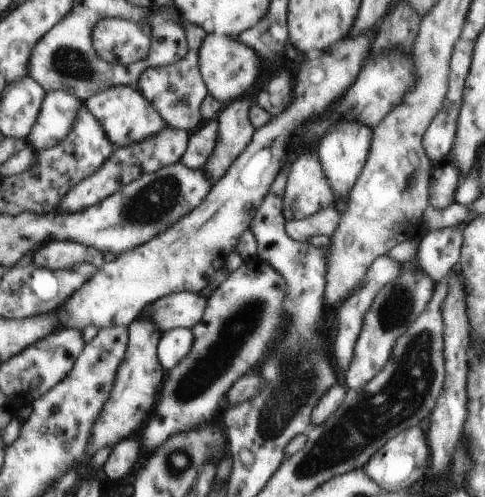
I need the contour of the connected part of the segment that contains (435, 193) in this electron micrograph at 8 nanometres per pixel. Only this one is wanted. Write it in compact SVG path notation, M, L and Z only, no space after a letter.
M450 154L444 161L432 162L429 181L429 206L436 209L446 209L455 203L455 193L460 185L461 171L452 162Z

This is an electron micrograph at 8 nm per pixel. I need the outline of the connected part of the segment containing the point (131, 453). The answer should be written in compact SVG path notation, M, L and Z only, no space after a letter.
M126 438L126 440L118 442L118 446L114 446L112 454L108 456L106 464L102 466L102 472L110 480L122 480L122 478L126 478L132 472L138 456L140 456L138 442Z

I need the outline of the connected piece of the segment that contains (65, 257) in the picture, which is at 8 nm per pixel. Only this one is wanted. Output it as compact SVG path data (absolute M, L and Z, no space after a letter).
M54 238L36 248L32 264L49 270L59 270L89 263L100 269L105 262L104 257L103 252L95 247Z

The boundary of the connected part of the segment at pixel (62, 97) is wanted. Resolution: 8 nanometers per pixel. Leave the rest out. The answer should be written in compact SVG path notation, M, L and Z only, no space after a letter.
M64 90L48 92L26 144L34 151L42 151L63 142L85 106L83 102Z

